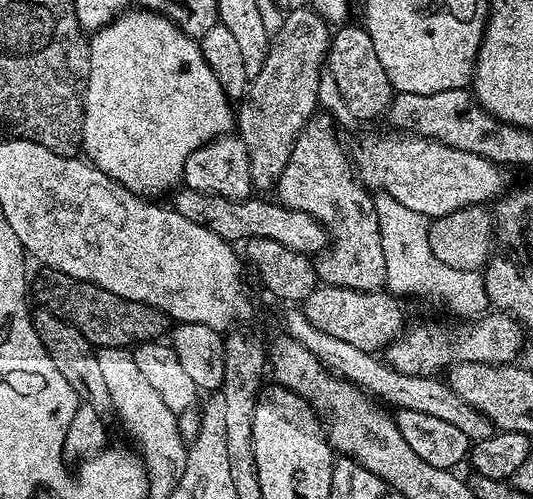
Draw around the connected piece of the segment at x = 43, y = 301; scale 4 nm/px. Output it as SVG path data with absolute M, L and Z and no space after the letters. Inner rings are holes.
M50 271L40 272L31 279L31 299L42 311L55 313L63 321L75 325L83 337L92 343L94 348L123 347L132 349L139 343L152 343L160 340L165 330L171 327L169 316L159 309L149 307L139 301L131 301L127 297L119 297L119 293L111 293L111 289L103 289L94 283L79 281L75 277L67 277L67 273Z

